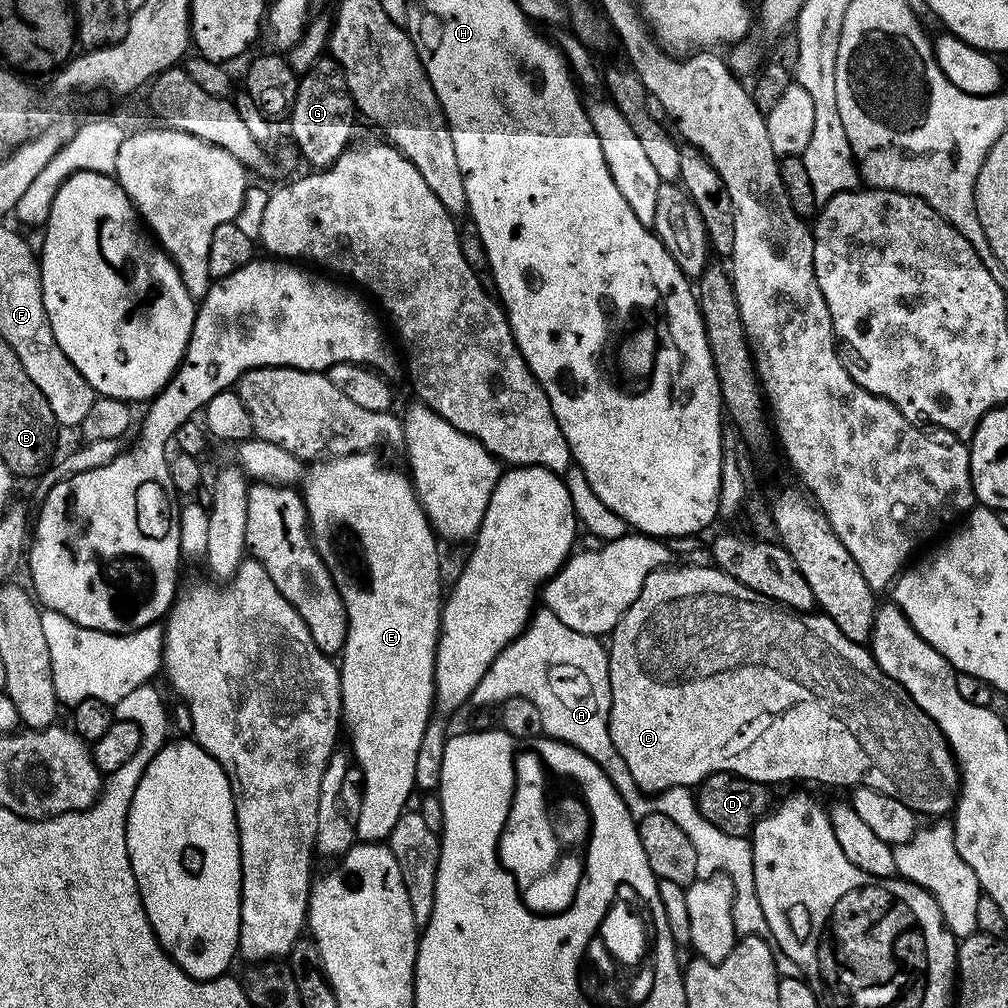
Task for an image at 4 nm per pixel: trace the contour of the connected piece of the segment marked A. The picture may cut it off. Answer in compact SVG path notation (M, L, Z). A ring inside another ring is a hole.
M537 609L524 633L509 642L500 651L498 658L494 658L490 670L486 670L482 682L478 682L471 703L476 706L499 706L515 696L530 698L530 702L538 706L538 714L542 714L542 726L555 739L582 750L582 754L594 758L594 762L602 766L618 794L628 803L633 817L657 812L666 814L666 818L674 818L674 823L685 832L686 838L694 842L694 850L698 850L697 879L726 873L734 882L734 926L737 935L760 937L775 947L774 936L770 934L770 926L766 923L762 906L758 905L757 891L754 889L751 843L745 837L724 834L706 822L696 805L692 788L671 788L652 795L641 792L630 770L626 768L622 754L614 750L608 729L612 705L608 654L607 647L599 637L570 630L558 621L558 616L552 611Z

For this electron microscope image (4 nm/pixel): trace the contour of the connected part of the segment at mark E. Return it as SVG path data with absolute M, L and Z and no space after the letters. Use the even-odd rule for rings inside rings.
M355 452L349 456L333 456L327 460L313 463L307 469L302 480L302 499L304 510L308 514L310 535L315 543L317 552L328 554L332 548L332 539L339 532L349 532L354 539L360 543L360 552L364 555L364 564L368 567L368 581L360 585L358 581L352 580L348 572L335 573L334 579L337 588L340 589L340 597L344 600L344 608L348 612L348 637L344 643L342 659L339 661L340 670L340 693L342 694L342 724L346 729L346 736L352 739L350 756L358 767L364 771L364 797L360 800L360 813L355 813L354 823L356 835L364 842L384 842L394 830L398 818L404 815L409 807L408 799L416 788L414 778L414 762L418 762L418 746L422 746L422 734L433 719L434 701L436 699L436 644L440 641L440 610L442 607L442 588L440 592L440 552L436 549L438 537L432 531L428 523L428 515L416 497L416 490L412 486L411 479L403 471L395 472L392 468L383 468L376 454L372 452Z

